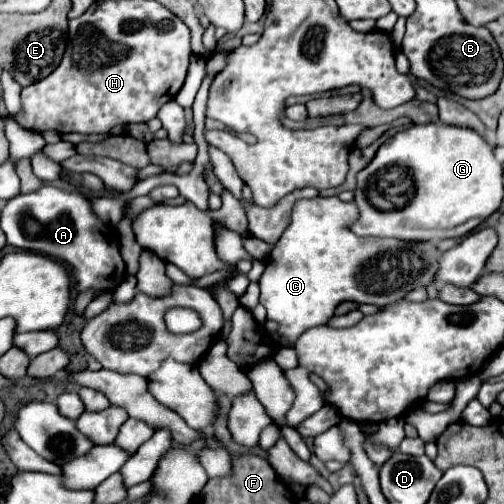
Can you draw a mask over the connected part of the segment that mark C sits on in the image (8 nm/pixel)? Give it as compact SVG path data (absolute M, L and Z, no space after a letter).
M332 196L332 198L310 198L310 200L298 200L294 210L292 210L292 222L290 226L286 228L286 232L282 234L282 238L276 242L270 258L266 260L266 268L264 268L264 274L260 278L260 304L268 310L268 320L276 320L280 324L278 328L278 334L280 336L286 336L290 340L290 344L296 342L296 338L300 336L300 332L306 332L308 328L314 328L314 326L322 326L326 324L332 316L334 316L334 308L340 304L340 302L360 302L360 304L376 304L376 306L388 306L388 304L394 304L398 300L402 300L410 290L414 288L420 288L420 286L430 286L434 284L436 280L436 272L438 272L438 258L442 256L442 252L436 248L436 242L406 242L406 240L392 240L392 238L358 238L350 226L358 220L358 208L354 202L342 202L340 198Z

